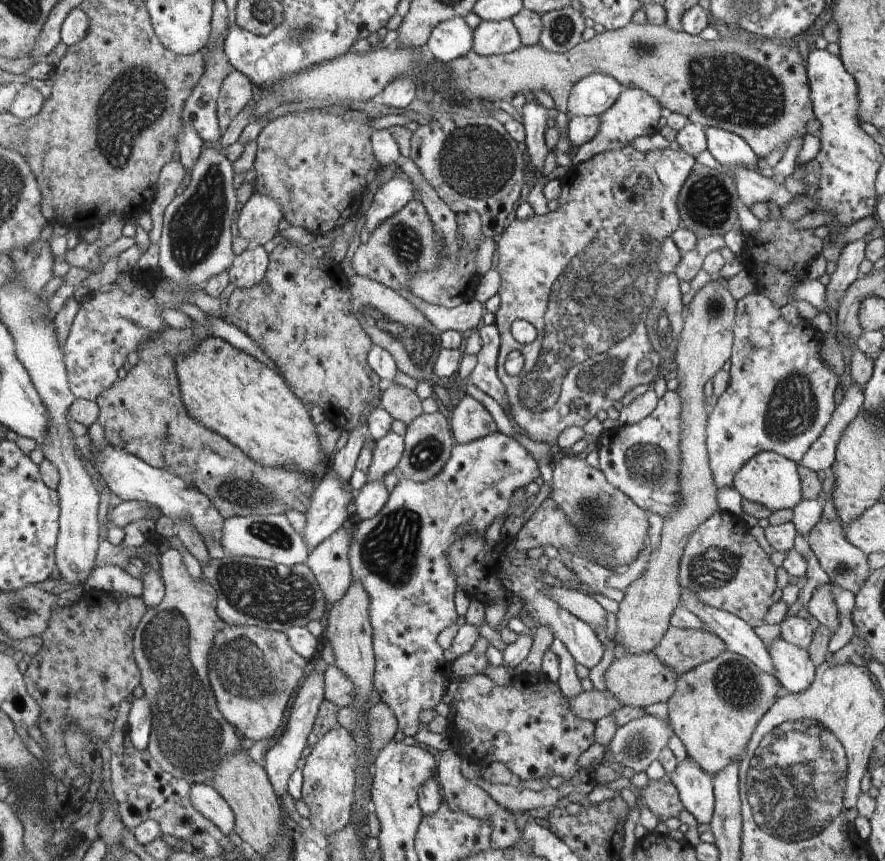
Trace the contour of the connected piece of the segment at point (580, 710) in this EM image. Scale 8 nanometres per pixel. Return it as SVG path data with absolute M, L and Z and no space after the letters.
M596 689L583 691L572 696L568 699L568 704L570 704L570 710L577 714L580 719L592 722L610 716L612 712L623 706L620 704L620 700L614 694L610 694L608 690L600 692Z

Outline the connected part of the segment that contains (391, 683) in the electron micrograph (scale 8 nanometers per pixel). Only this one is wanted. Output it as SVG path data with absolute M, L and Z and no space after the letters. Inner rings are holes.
M497 431L473 442L455 444L448 463L440 474L428 482L400 480L389 493L388 501L378 515L362 520L353 532L349 561L352 563L353 582L360 582L369 594L373 650L377 660L374 685L381 700L394 712L398 728L406 737L414 737L418 732L422 710L436 708L450 674L450 666L442 652L444 649L436 642L438 634L458 620L454 606L458 574L454 574L450 568L450 548L468 534L486 536L494 519L507 512L514 492L534 483L538 476L540 470L532 454L518 440ZM465 524L469 525L470 530L456 536L458 528Z

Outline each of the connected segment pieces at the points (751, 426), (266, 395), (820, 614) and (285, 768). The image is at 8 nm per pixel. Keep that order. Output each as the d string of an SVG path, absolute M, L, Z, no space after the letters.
M756 290L738 302L729 386L719 397L709 418L710 467L718 488L733 486L738 470L762 451L780 454L799 464L810 446L826 430L826 426L835 421L832 414L837 406L834 393L839 378L821 359L821 339L821 335L800 316L796 303L788 302L778 308Z
M209 336L202 340L192 352L180 354L177 360L177 376L181 384L181 400L189 416L202 422L216 434L240 447L246 456L261 467L285 468L302 474L316 474L319 465L328 465L330 458L322 452L314 422L306 412L304 404L290 390L288 383L276 370L259 362L250 354L237 350L220 338Z
M822 584L814 590L809 602L807 615L813 616L822 626L838 633L840 628L839 613L836 602L830 592L830 584Z
M313 669L310 676L306 678L306 684L302 686L302 690L298 691L294 706L290 708L290 718L286 724L284 734L278 738L278 742L271 746L266 755L264 766L269 773L270 782L273 782L274 792L278 794L278 800L282 802L282 795L288 790L288 778L292 776L292 772L301 767L302 750L306 748L306 740L310 732L312 732L317 713L320 712L322 701L325 700L325 672L316 672Z

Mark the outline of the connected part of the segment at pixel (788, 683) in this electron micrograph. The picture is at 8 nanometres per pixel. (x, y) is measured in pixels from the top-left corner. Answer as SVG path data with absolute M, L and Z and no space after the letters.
M781 637L767 646L774 662L775 678L789 693L800 694L810 688L816 676L815 665L806 649L788 644Z

